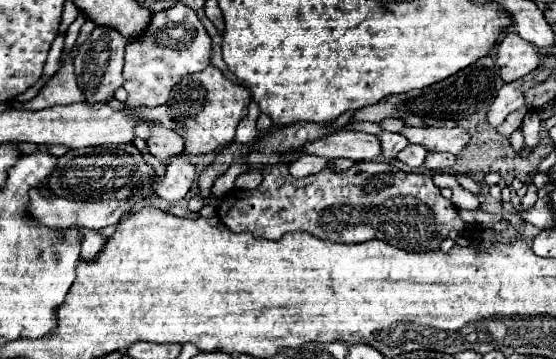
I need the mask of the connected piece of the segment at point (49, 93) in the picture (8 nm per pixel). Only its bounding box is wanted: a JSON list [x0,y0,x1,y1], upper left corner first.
[21,56,83,110]

